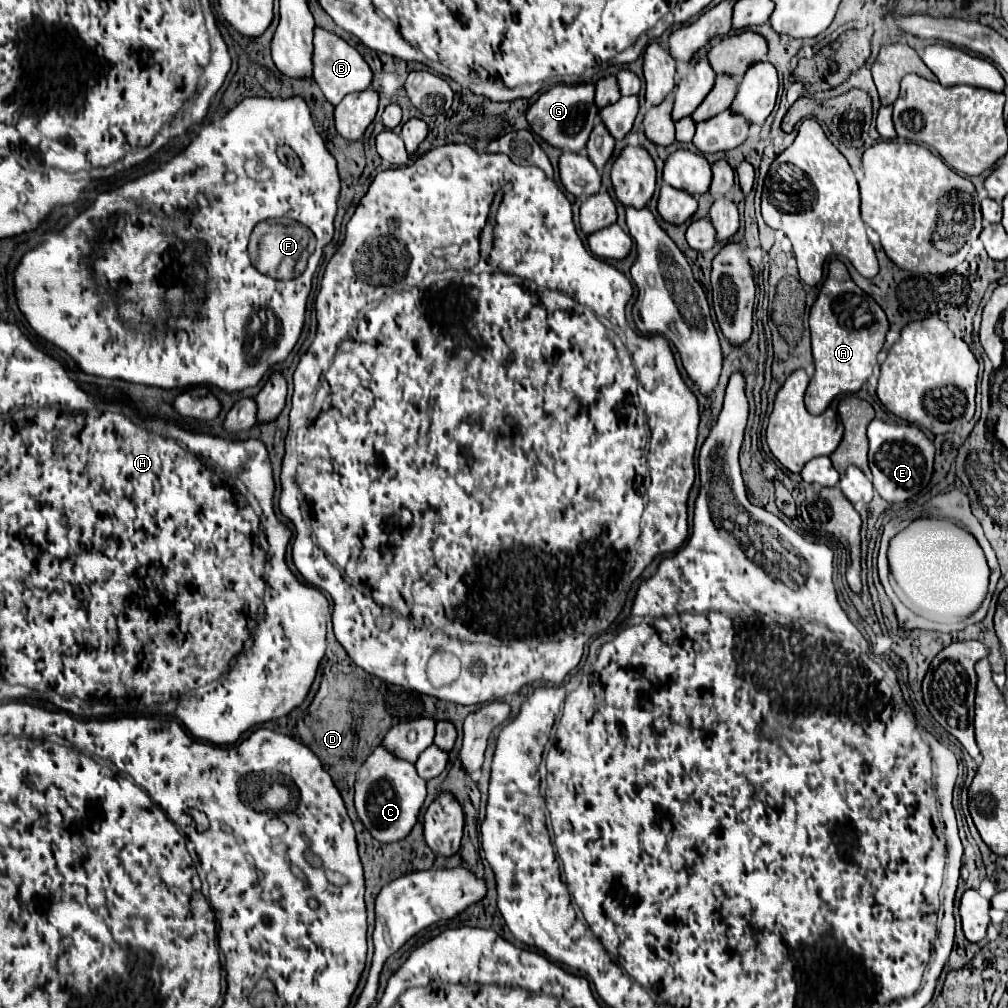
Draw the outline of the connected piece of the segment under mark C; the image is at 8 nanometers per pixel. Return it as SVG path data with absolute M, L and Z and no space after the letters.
M375 748L363 762L355 780L355 810L369 834L381 842L391 844L403 840L415 826L419 810L425 802L425 780L419 778L415 766L393 758L385 748Z

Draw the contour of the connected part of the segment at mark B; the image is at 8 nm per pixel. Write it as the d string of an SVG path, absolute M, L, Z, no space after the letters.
M315 28L315 40L313 40L313 44L315 44L315 52L313 52L315 70L313 70L313 78L319 84L319 88L325 94L325 98L333 106L337 106L343 100L343 96L347 96L351 92L363 92L363 90L367 90L371 86L373 72L371 72L369 64L343 38L339 38L337 34L327 32L323 28Z

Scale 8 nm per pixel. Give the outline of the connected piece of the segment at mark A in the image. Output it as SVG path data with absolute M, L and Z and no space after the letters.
M835 258L829 262L827 280L823 282L817 300L809 310L809 328L815 374L805 392L805 406L811 414L821 414L835 396L859 392L873 374L889 322L881 306L851 280L847 266Z

